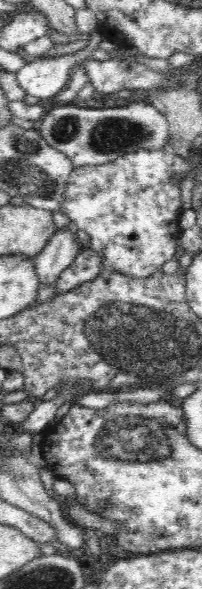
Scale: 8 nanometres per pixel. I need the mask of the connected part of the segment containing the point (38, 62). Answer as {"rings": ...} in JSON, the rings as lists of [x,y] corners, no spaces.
{"rings":[[[96,29],[90,33],[88,44],[83,50],[60,57],[44,57],[31,61],[16,72],[17,81],[27,95],[40,100],[52,100],[68,86],[75,68],[81,61],[89,58],[102,41],[102,34]]]}

